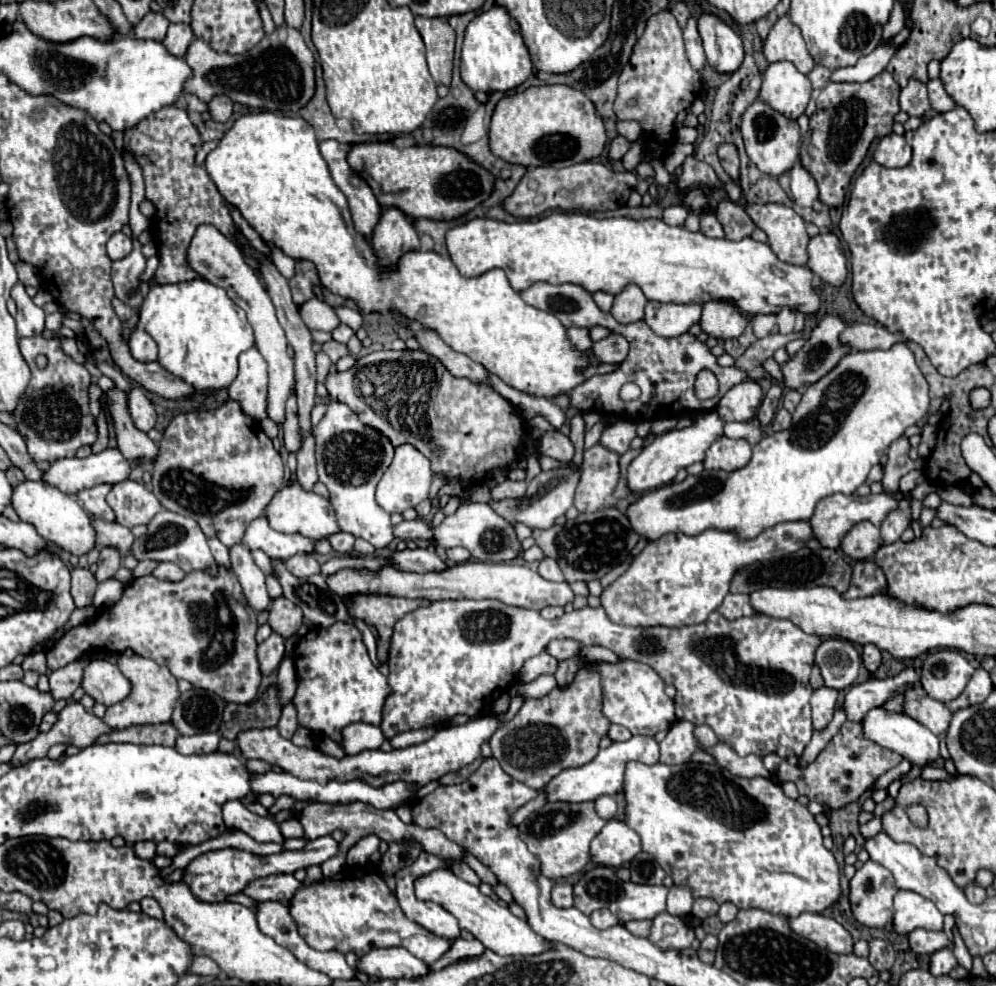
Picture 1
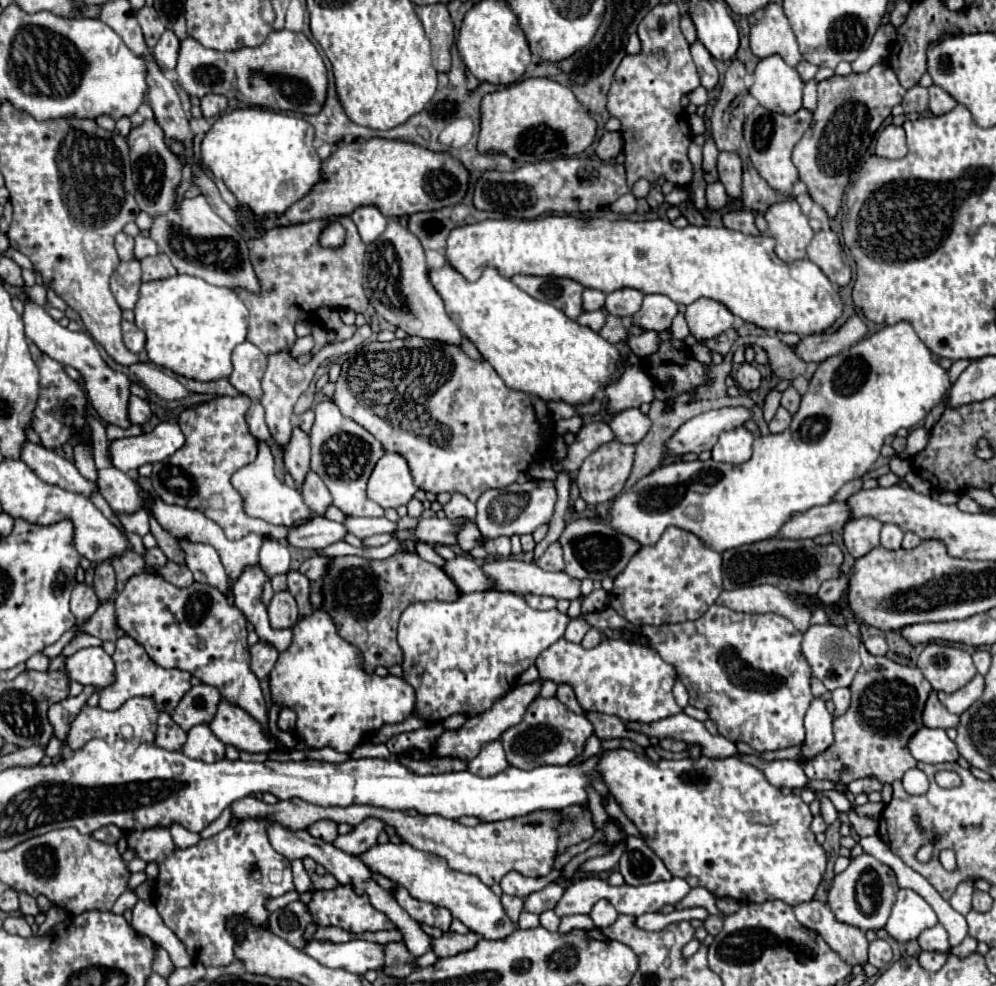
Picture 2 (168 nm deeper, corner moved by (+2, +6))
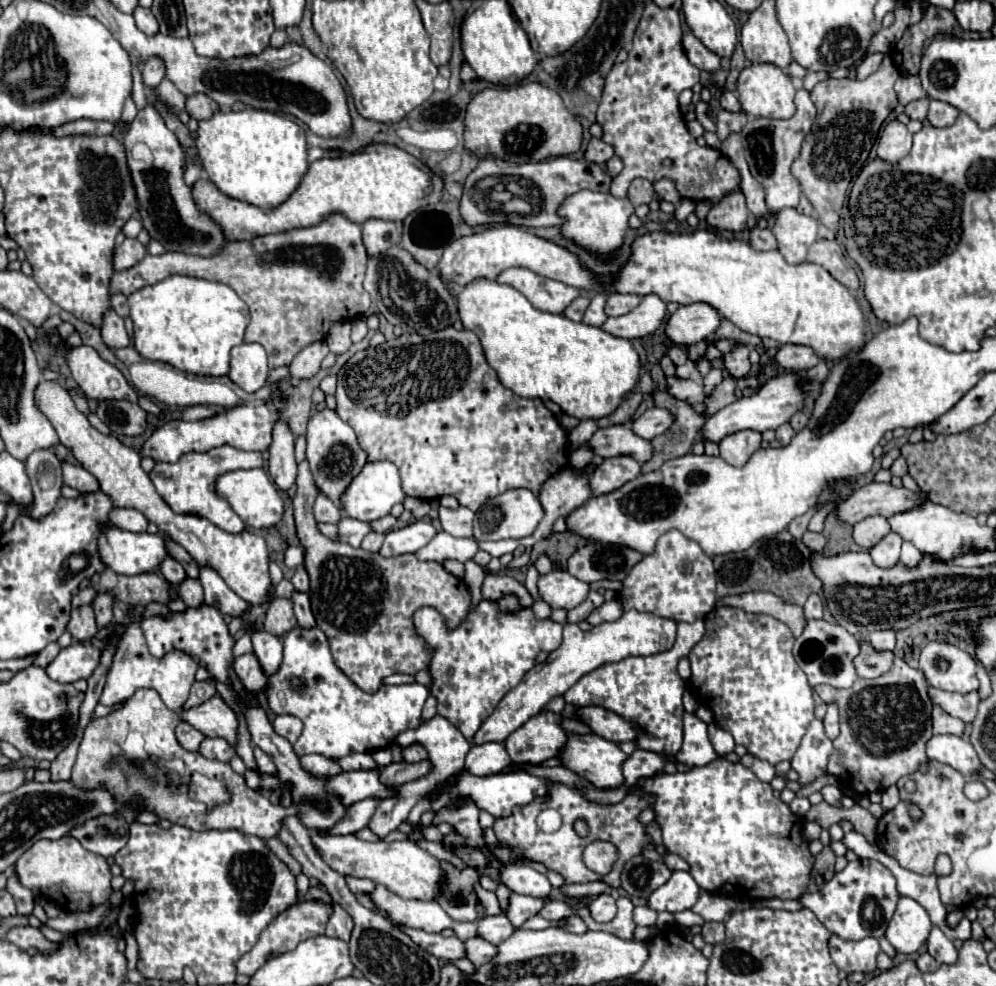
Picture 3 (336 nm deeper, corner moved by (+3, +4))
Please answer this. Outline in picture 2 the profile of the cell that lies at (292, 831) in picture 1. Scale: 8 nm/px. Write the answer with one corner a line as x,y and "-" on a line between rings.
319,820
317,824
311,824
311,826
309,826
309,834
331,844
331,842
337,838
337,834
339,834
339,832
337,832
337,826
339,826
339,824
333,822
333,820

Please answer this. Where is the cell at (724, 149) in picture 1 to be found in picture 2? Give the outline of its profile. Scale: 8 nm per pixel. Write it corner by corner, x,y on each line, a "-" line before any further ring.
721,152
717,158
717,174
719,180
723,182
727,196
731,200
739,200
741,198
741,176
743,176
743,166
741,166
741,158
737,152

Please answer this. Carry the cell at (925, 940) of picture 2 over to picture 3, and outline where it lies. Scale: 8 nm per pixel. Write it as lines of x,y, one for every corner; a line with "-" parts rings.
936,926
932,928
932,932
928,936
926,948
928,948
928,954
932,958
936,958
936,962
940,962
940,964
952,964
958,958
958,952
956,952
952,940
948,940
944,936
944,932
940,928
936,928

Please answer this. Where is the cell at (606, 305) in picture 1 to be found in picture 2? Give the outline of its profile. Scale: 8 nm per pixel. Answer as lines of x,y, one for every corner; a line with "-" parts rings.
593,288
583,290
583,310
585,312
599,310
599,308
603,308
603,304
605,304
605,294
603,292
593,290

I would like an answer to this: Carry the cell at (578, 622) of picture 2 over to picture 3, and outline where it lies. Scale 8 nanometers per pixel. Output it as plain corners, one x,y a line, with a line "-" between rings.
610,600
610,602
604,602
600,608
596,608
596,610
592,612
592,616
590,616
586,622
590,622
592,626
596,626
596,624
602,624
602,622
616,620
616,618
620,618
622,614
624,614
624,612
622,612
620,602

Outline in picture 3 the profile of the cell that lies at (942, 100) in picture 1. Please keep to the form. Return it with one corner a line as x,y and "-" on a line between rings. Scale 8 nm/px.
930,100
930,110
928,110
928,122
932,126
950,126
958,116
958,110
954,106
950,106
948,102
942,100

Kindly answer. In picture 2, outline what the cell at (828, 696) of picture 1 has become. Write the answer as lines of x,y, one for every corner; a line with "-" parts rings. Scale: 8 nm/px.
815,698
805,716
805,740
801,744
801,764
813,760
813,756
825,752
833,744
831,714
821,698

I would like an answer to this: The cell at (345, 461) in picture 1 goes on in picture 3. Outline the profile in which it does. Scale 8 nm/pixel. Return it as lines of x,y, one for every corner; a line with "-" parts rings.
324,408
310,418
308,430
306,430
306,440
308,440
306,458
310,462
310,470
312,470
318,490
324,496
328,496
338,508
342,508
342,494
346,492
350,482
360,474
364,464
368,462
368,454
358,444
358,438
356,438
356,432
352,430
352,426
348,426
344,420
340,420
340,416
330,408

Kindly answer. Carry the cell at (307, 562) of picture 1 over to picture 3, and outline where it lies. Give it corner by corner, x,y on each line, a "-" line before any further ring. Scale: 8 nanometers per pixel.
294,590
292,602
294,602
294,614
298,618
298,624
304,626
304,628
312,628
316,622
314,622
314,614
310,610
310,598
308,598
308,594

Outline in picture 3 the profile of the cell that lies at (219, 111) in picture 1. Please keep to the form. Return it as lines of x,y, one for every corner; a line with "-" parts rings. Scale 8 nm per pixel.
194,94
186,100
186,112
196,120
208,120
218,110
220,110
220,106
216,102
212,102
206,94

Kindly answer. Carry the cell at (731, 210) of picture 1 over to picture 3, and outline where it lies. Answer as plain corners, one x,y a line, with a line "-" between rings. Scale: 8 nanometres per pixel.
754,226
750,230
750,244
756,250
774,250
776,248
776,238
774,238
774,234
768,228
762,230
762,228

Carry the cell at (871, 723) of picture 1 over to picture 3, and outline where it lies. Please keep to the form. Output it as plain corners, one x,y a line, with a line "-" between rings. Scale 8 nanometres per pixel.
932,736
926,742
926,756
928,760
936,760
956,768
964,776
976,774
976,770
980,768
980,760
976,758
976,752
972,750
970,742
960,736

